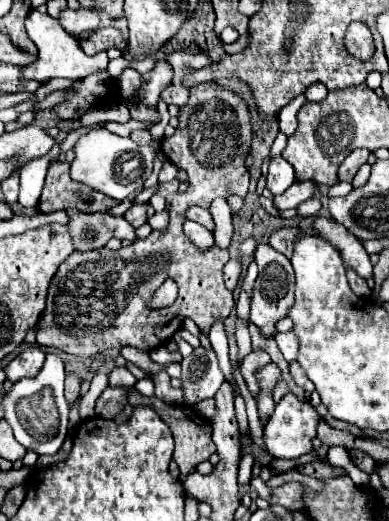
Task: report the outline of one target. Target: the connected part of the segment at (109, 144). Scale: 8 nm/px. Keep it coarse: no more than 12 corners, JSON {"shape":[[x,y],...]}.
{"shape":[[106,128],[74,146],[70,178],[124,200],[158,154]]}

